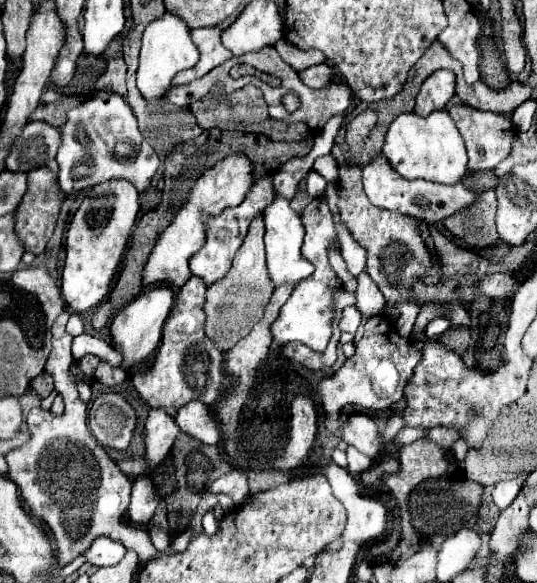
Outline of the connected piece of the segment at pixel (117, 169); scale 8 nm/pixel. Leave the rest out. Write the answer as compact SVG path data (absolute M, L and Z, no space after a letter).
M95 92L91 98L71 108L67 112L67 122L59 128L59 132L59 184L65 194L81 192L113 178L129 180L141 194L159 166L155 150L143 140L137 128L137 118L125 98L117 92Z

